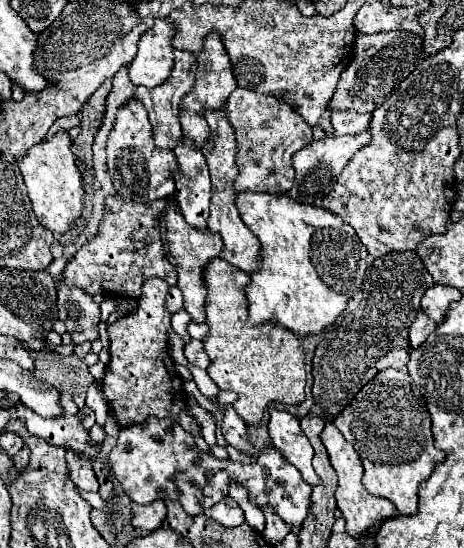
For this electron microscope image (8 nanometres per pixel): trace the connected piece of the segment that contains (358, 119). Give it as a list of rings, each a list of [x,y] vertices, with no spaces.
[[[333,111],[331,123],[333,123],[335,135],[347,135],[347,133],[357,135],[369,127],[371,115],[369,113],[351,113],[351,111]]]

